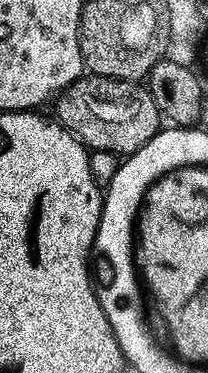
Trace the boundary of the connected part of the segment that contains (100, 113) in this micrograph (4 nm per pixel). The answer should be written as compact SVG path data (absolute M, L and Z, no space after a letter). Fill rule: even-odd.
M85 74L59 93L55 104L54 114L57 121L76 136L86 148L93 151L106 150L117 156L129 156L142 146L146 146L146 142L150 142L150 138L154 138L162 128L162 115L155 105L154 98L148 88L137 81Z

